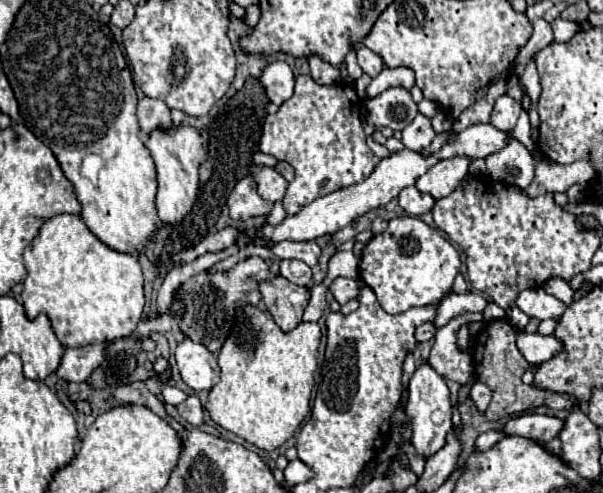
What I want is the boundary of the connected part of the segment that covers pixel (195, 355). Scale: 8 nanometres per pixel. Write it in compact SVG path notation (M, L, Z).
M185 338L175 350L175 358L181 378L191 390L211 390L219 382L217 360L203 344Z

